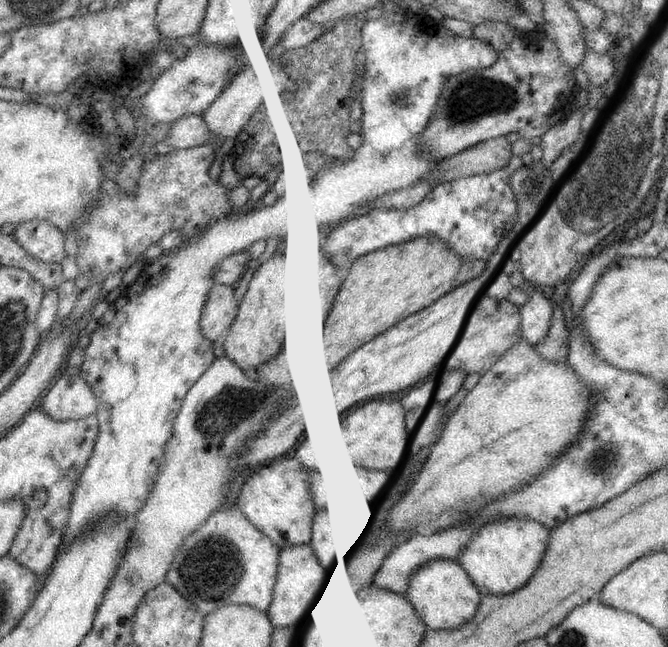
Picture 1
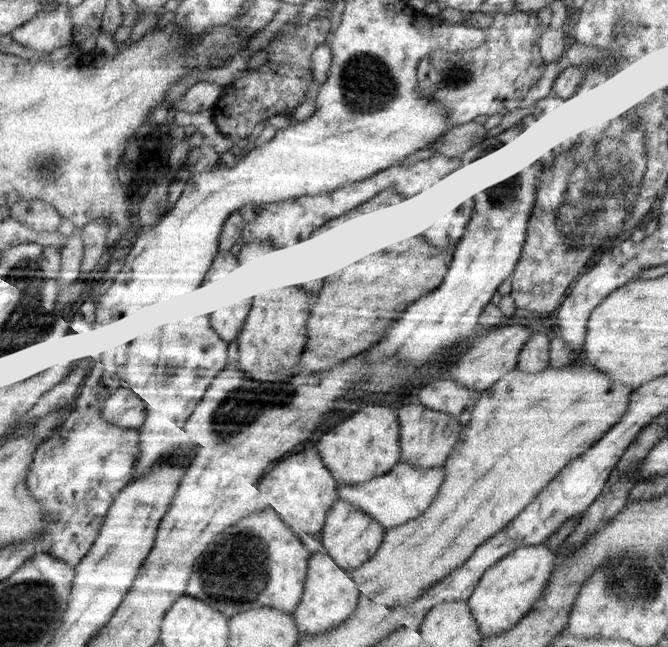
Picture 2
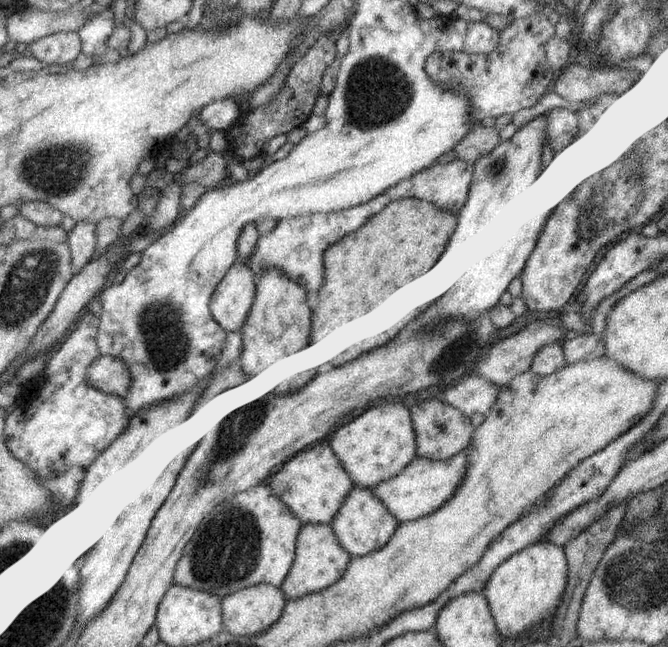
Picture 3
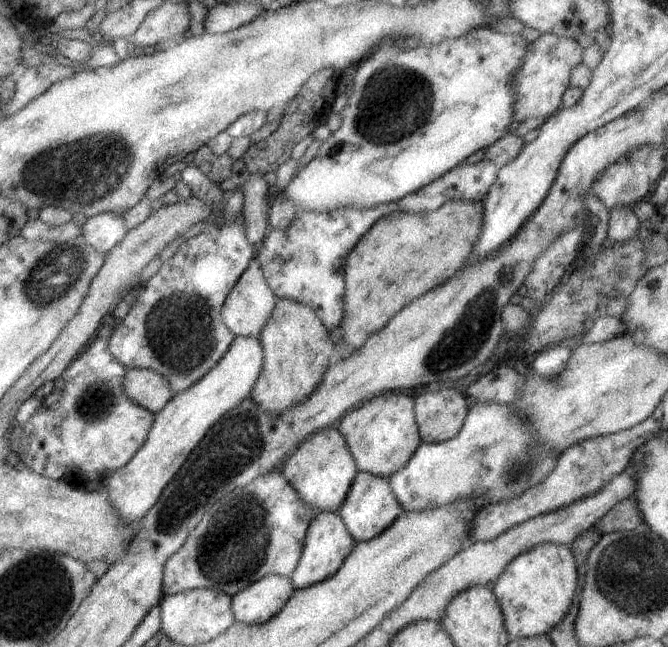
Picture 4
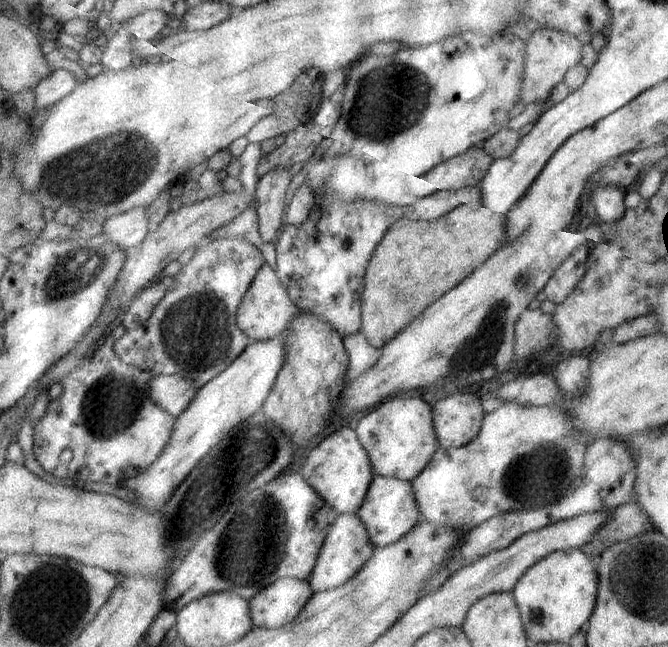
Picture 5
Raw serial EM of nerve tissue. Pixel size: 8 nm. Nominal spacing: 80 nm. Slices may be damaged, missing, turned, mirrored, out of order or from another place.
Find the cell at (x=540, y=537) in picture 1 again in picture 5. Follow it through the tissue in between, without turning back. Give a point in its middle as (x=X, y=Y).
(x=554, y=598)

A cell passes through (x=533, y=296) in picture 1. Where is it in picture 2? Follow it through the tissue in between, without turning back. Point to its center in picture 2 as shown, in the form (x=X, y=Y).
(x=534, y=357)

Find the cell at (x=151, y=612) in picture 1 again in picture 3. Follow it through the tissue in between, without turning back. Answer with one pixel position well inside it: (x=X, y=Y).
(x=183, y=616)

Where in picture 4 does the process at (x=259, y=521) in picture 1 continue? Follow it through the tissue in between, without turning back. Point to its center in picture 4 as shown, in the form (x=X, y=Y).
(x=321, y=471)

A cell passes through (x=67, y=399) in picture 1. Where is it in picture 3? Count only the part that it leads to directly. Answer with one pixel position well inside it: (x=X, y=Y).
(x=108, y=374)

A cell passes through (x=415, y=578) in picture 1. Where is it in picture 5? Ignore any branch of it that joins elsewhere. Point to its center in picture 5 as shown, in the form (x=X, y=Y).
(x=493, y=626)

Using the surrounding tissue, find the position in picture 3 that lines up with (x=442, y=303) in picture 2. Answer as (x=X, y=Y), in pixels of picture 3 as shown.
(x=451, y=300)

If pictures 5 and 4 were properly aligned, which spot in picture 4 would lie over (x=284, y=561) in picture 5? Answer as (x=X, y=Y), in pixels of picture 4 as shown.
(x=272, y=556)

